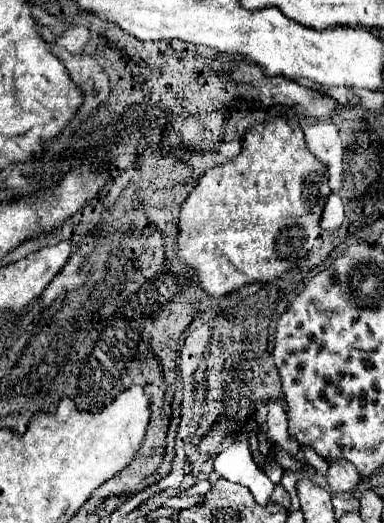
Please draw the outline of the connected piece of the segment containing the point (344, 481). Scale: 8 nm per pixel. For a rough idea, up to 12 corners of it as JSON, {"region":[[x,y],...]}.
{"region":[[329,462],[333,492],[353,492],[361,474],[349,462]]}

